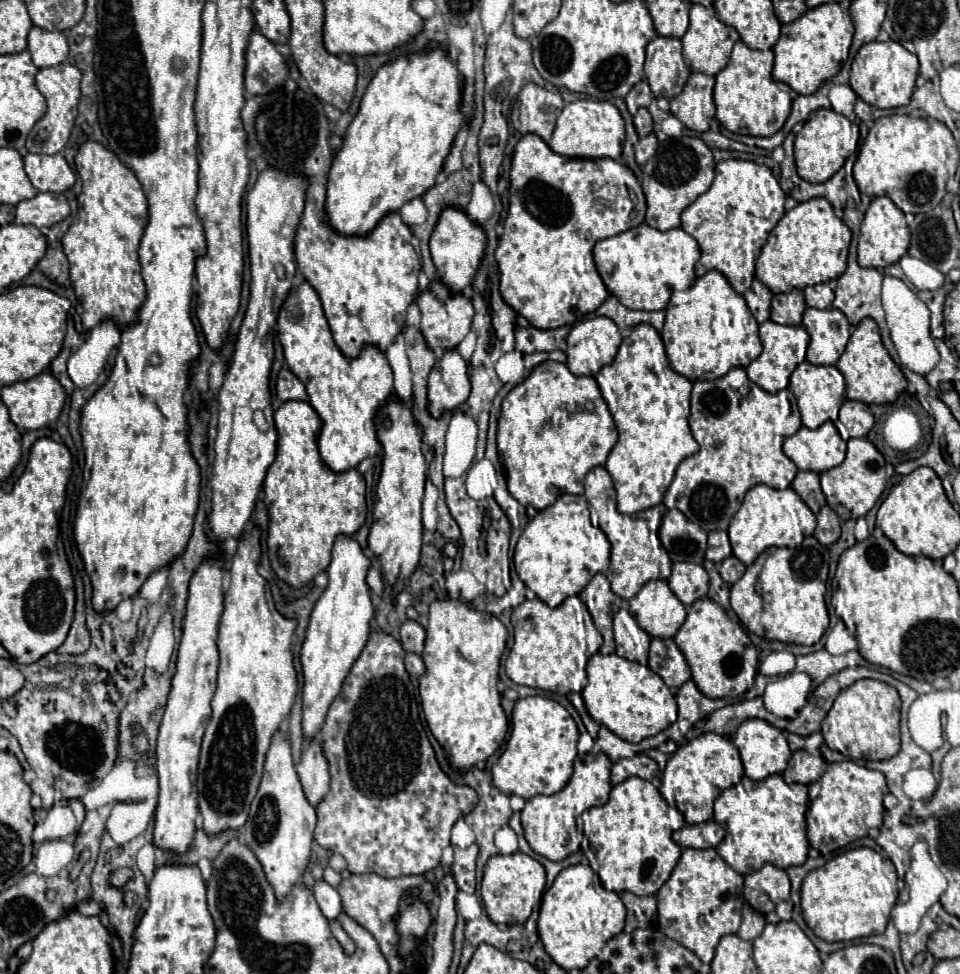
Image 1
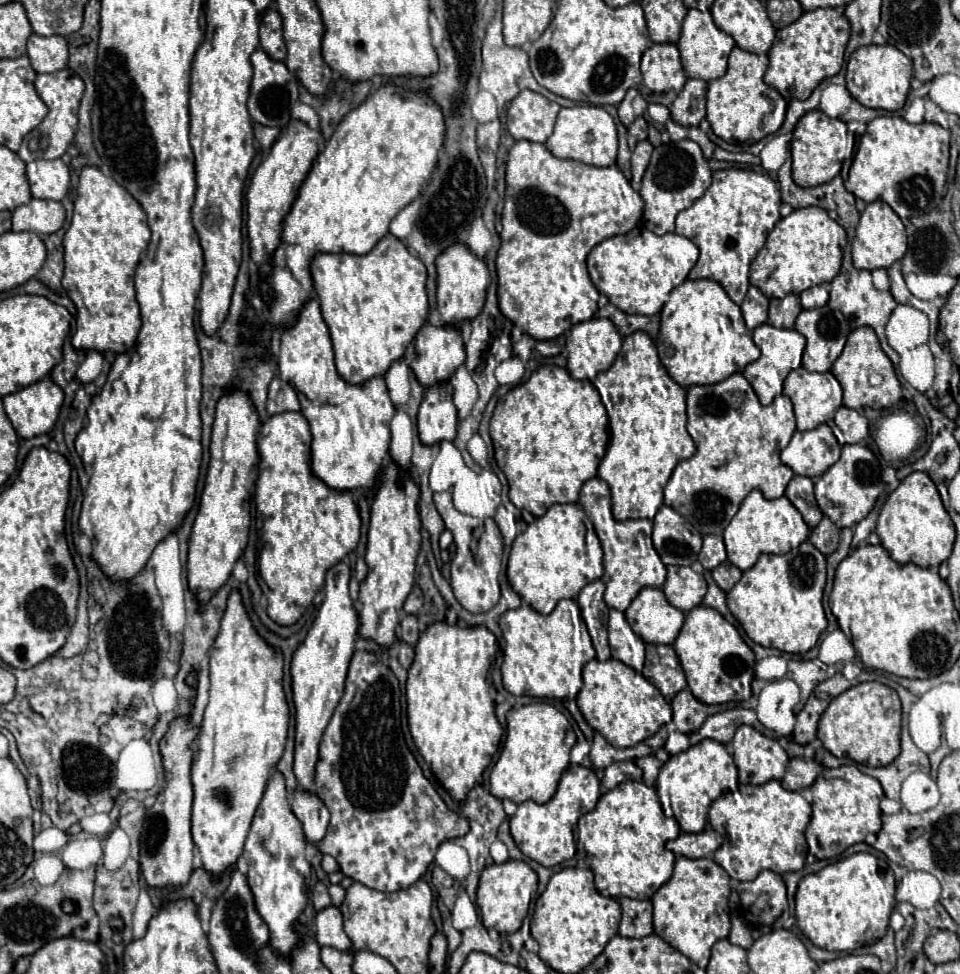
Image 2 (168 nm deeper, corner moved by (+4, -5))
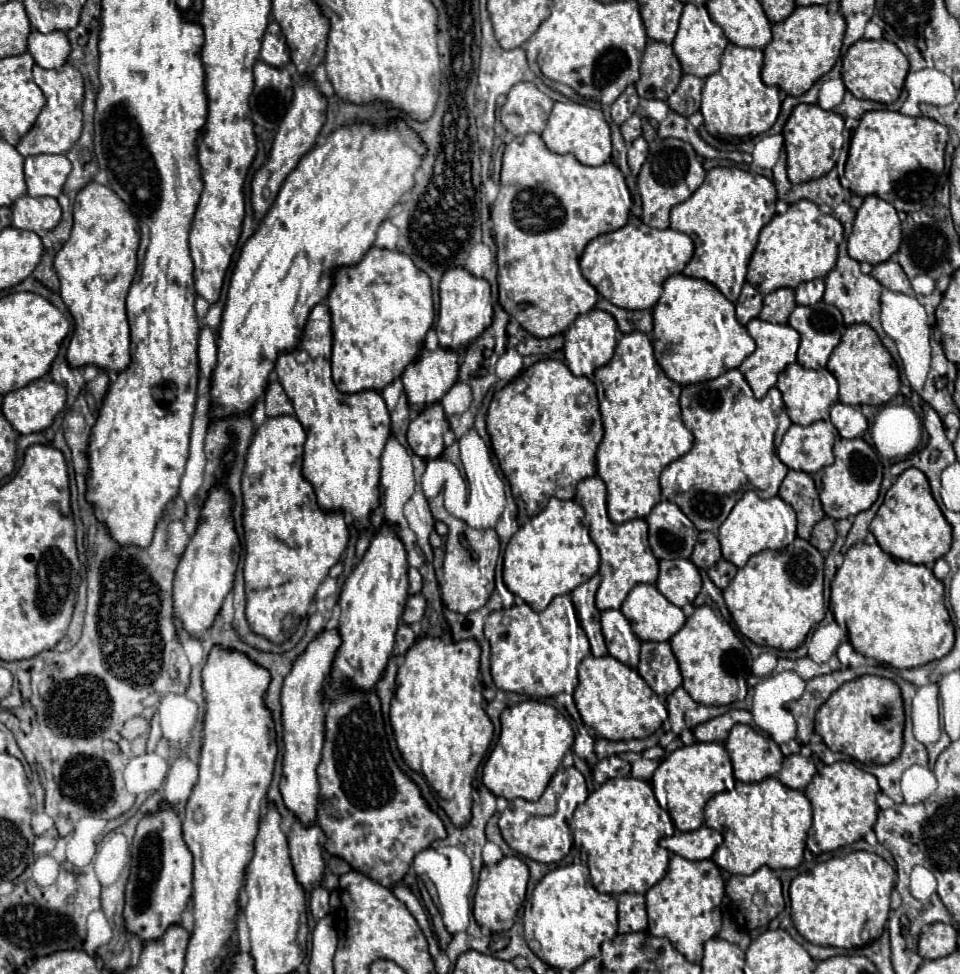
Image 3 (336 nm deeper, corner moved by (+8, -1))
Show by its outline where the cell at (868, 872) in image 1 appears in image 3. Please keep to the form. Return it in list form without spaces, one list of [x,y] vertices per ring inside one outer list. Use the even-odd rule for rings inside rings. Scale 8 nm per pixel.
[[[852,851],[842,859],[828,859],[818,863],[812,871],[800,873],[792,881],[792,921],[798,933],[810,943],[842,949],[862,947],[882,935],[890,911],[890,893],[894,883],[896,871],[876,853]]]

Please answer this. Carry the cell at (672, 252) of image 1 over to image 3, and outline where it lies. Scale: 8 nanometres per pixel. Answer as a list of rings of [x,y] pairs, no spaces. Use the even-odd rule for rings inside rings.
[[[628,223],[618,231],[592,239],[580,257],[580,269],[590,285],[612,305],[622,309],[652,309],[662,295],[662,283],[670,275],[682,273],[692,255],[694,243],[686,233]]]

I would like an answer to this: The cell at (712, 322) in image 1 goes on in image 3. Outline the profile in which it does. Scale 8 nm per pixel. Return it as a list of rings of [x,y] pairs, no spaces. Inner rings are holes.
[[[672,275],[664,281],[664,293],[654,307],[654,357],[678,385],[716,379],[736,369],[754,353],[754,347],[754,339],[736,319],[734,303],[712,283],[686,275]]]

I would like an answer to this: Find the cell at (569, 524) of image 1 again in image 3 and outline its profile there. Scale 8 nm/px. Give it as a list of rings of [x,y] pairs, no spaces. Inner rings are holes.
[[[550,499],[546,509],[522,525],[510,539],[503,557],[506,587],[522,597],[534,611],[542,611],[558,597],[572,593],[574,587],[598,573],[600,555],[588,535],[584,509],[576,501]]]

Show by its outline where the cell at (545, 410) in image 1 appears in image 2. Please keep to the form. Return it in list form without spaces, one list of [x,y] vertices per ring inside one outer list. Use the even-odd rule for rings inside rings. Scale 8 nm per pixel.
[[[544,365],[538,367],[526,383],[510,389],[504,399],[496,403],[490,419],[490,437],[494,443],[496,463],[510,485],[510,501],[518,509],[526,509],[534,517],[542,517],[554,503],[576,503],[582,483],[596,477],[600,459],[604,457],[610,439],[608,415],[596,387],[590,381],[572,379],[564,367]]]

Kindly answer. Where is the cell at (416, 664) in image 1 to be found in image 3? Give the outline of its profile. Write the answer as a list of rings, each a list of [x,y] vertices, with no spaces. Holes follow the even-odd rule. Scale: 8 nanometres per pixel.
[[[400,623],[398,631],[396,631],[396,649],[400,651],[400,655],[404,655],[404,653],[408,651],[408,647],[410,647],[414,641],[416,641],[416,639],[414,639],[412,629],[410,629],[408,625]]]

